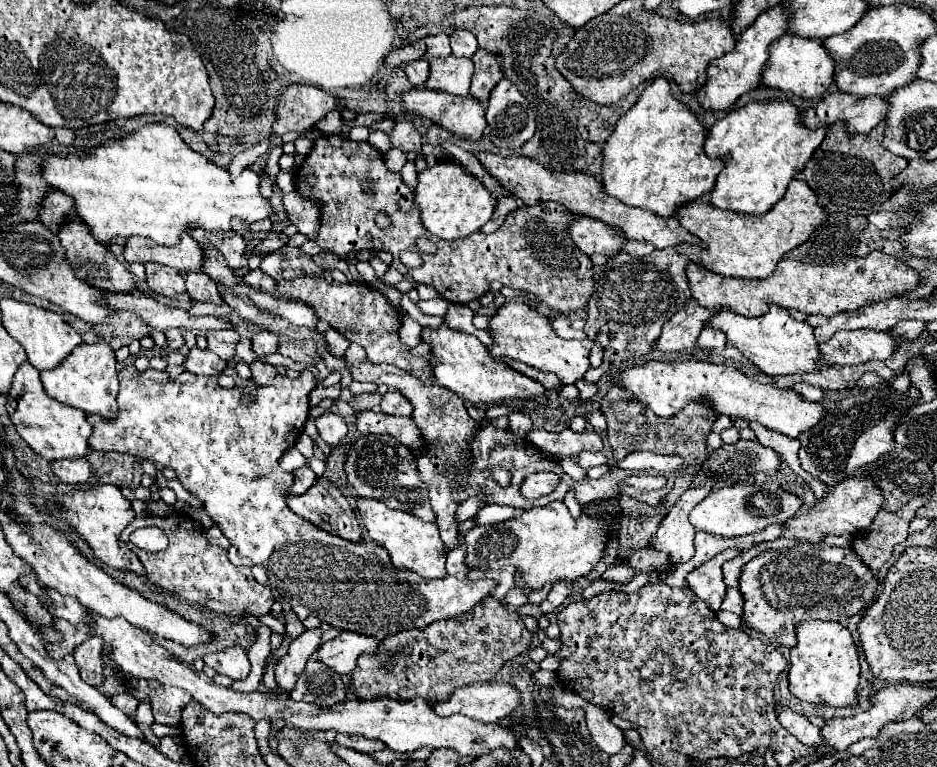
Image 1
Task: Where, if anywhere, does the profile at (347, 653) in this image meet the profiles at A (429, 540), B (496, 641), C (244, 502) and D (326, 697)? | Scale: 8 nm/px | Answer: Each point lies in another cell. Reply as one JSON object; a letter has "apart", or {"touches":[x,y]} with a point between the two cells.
{"A":"apart","B":{"touches":[368,653]},"C":{"touches":[362,634]},"D":{"touches":[327,665]}}

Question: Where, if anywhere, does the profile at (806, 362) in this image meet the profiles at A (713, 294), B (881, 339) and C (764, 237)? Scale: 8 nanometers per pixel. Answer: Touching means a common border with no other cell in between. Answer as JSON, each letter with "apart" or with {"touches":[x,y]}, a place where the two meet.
{"A":{"touches":[748,316]},"B":{"touches":[821,355]},"C":"apart"}

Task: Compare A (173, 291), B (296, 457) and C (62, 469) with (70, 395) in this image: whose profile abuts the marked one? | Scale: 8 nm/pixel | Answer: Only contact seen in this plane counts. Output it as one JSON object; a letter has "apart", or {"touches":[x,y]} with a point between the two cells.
{"A":"apart","B":"apart","C":"apart"}

